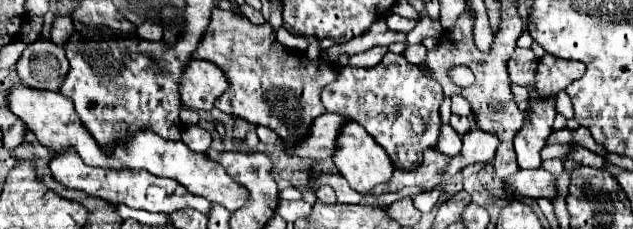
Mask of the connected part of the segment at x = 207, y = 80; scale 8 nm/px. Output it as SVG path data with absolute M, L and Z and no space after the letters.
M191 59L181 81L181 101L191 109L211 111L227 87L229 81L217 65Z

